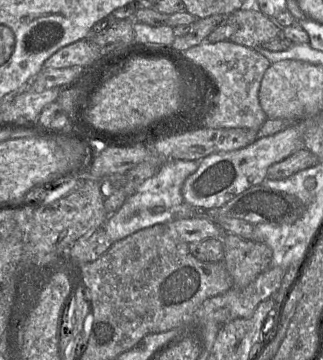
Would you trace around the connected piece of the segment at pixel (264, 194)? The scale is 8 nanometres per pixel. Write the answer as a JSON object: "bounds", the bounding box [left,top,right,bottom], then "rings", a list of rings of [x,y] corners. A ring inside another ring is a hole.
{"bounds":[220,182,306,226],"rings":[[[264,182],[255,185],[220,207],[220,213],[238,218],[252,225],[280,226],[292,224],[301,218],[306,205],[295,196],[267,187]]]}

